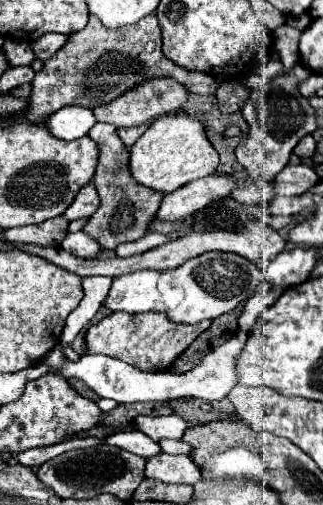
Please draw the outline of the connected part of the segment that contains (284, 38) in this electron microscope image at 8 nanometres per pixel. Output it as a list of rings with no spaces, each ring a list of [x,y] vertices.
[[[281,25],[273,31],[275,47],[279,47],[279,59],[285,63],[285,71],[289,71],[299,61],[299,37],[301,29],[291,25]]]

